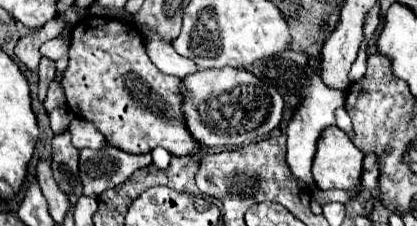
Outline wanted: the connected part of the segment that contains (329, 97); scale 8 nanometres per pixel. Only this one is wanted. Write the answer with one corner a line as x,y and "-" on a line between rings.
315,70
313,76
311,76
309,86
303,92
301,102
295,106
295,110
291,114
291,120
289,120
289,126
287,126
287,164
293,172
293,176
303,180
307,186
313,184
311,164
313,164
313,156
315,156
315,150
317,150
317,140
321,136
321,130
335,124
333,112
339,106
343,106
343,102
345,102
345,94
341,90
331,90
331,88
323,86
323,82
321,82
321,78

